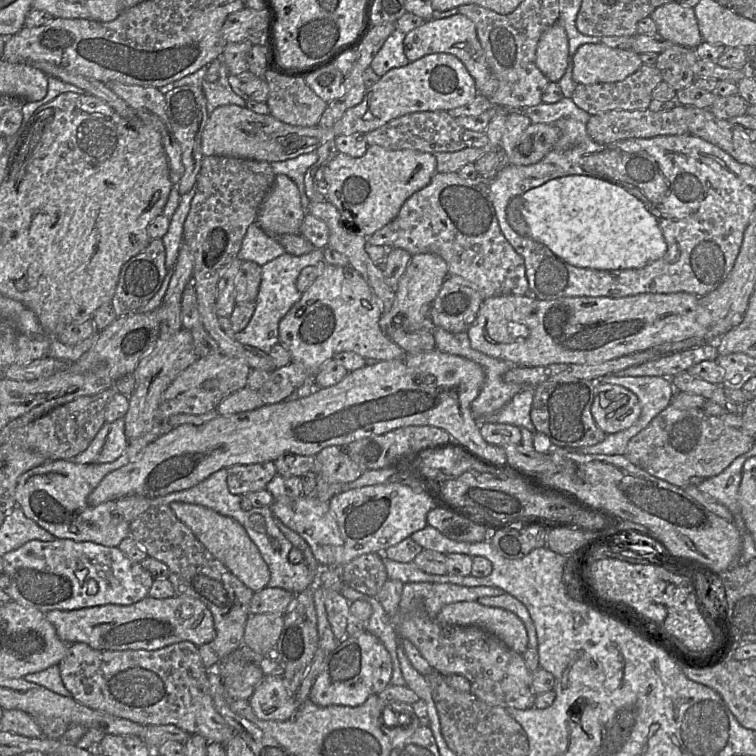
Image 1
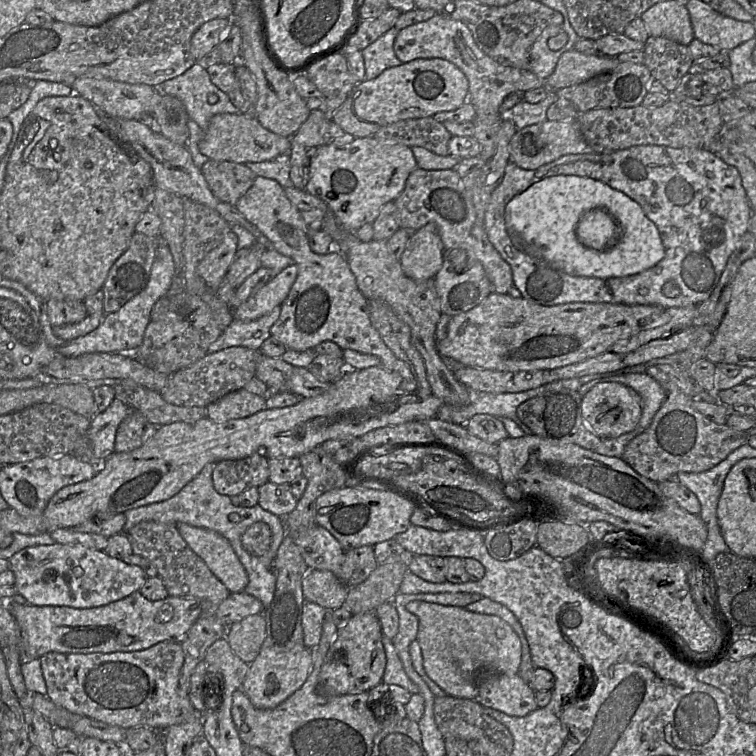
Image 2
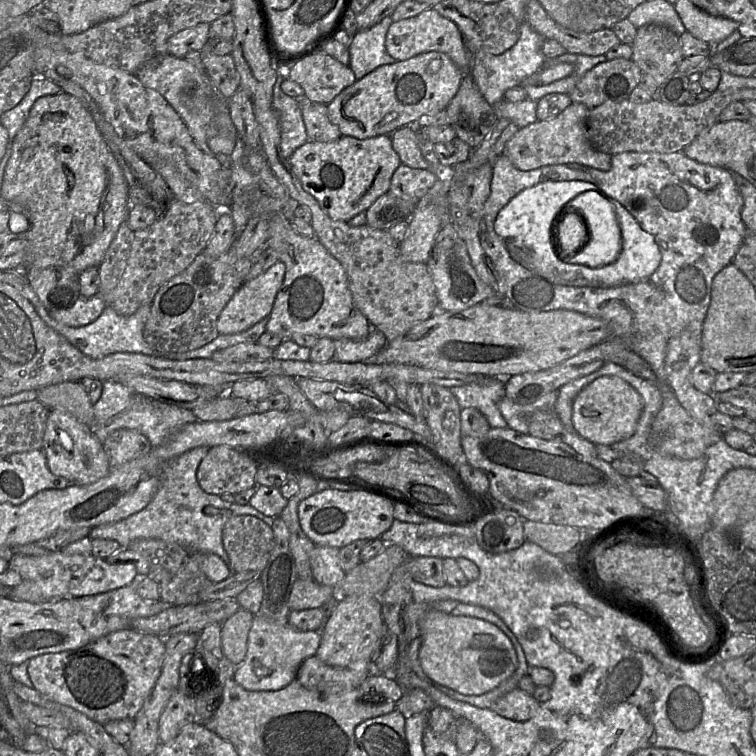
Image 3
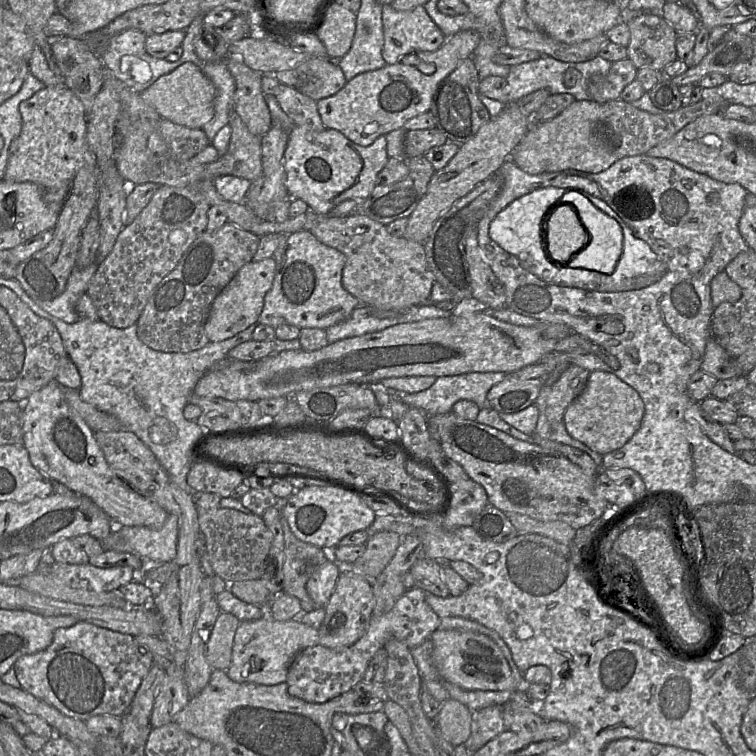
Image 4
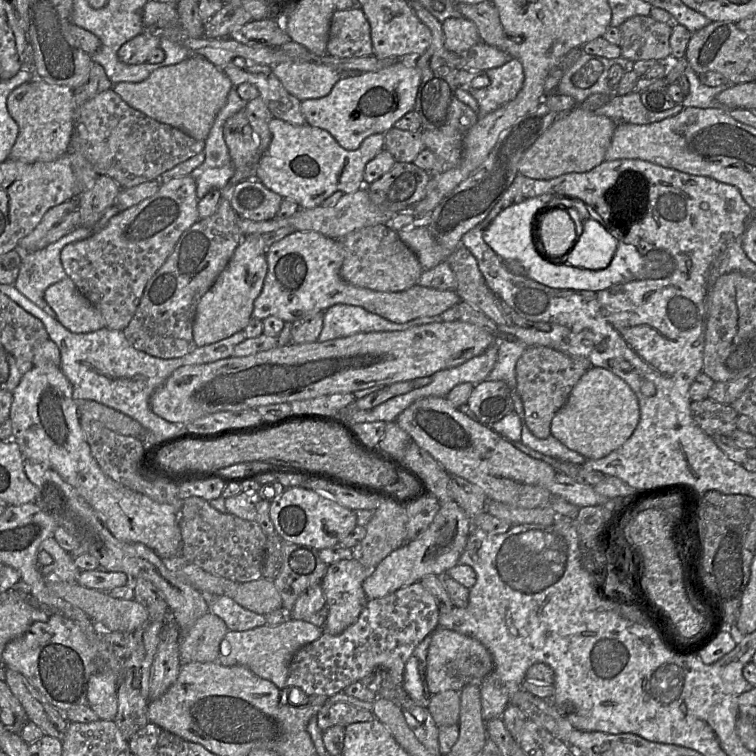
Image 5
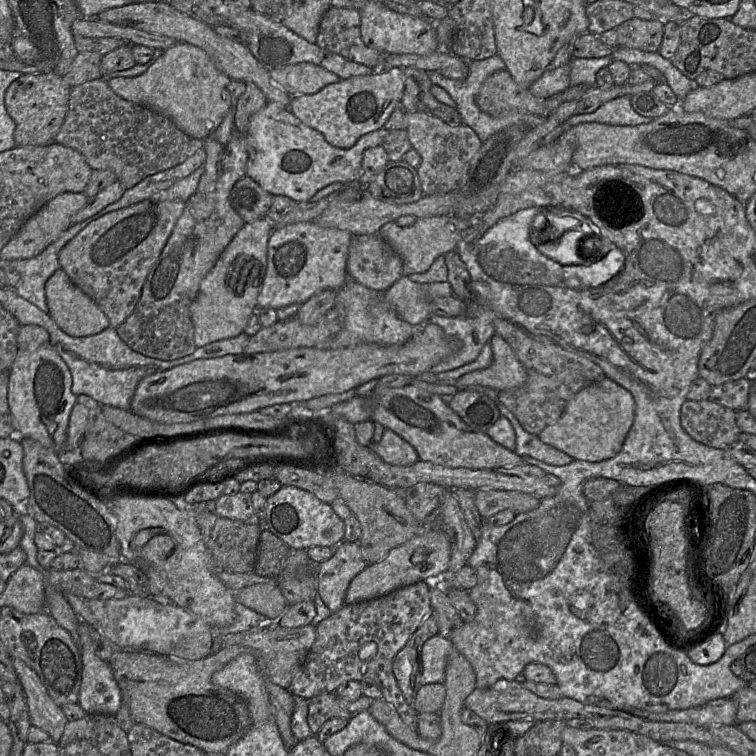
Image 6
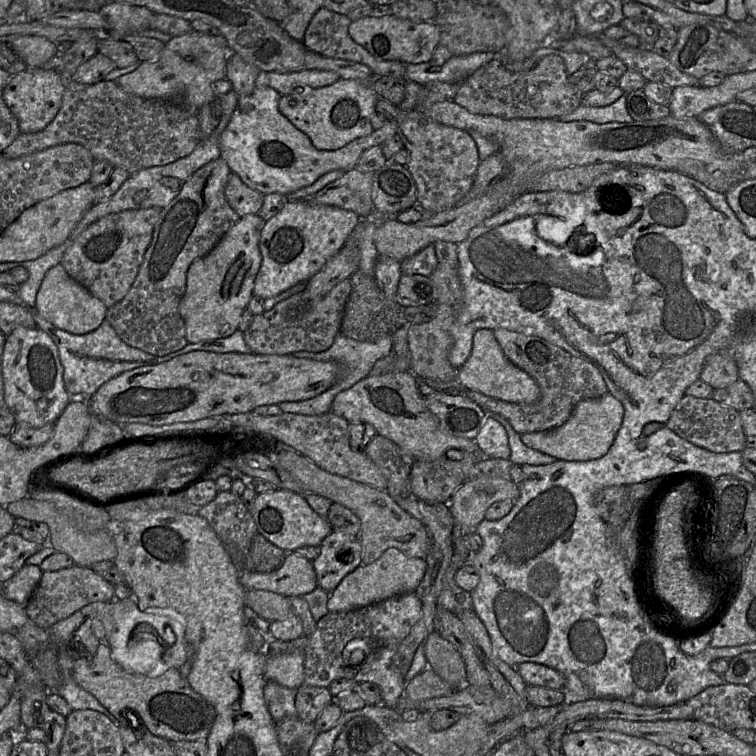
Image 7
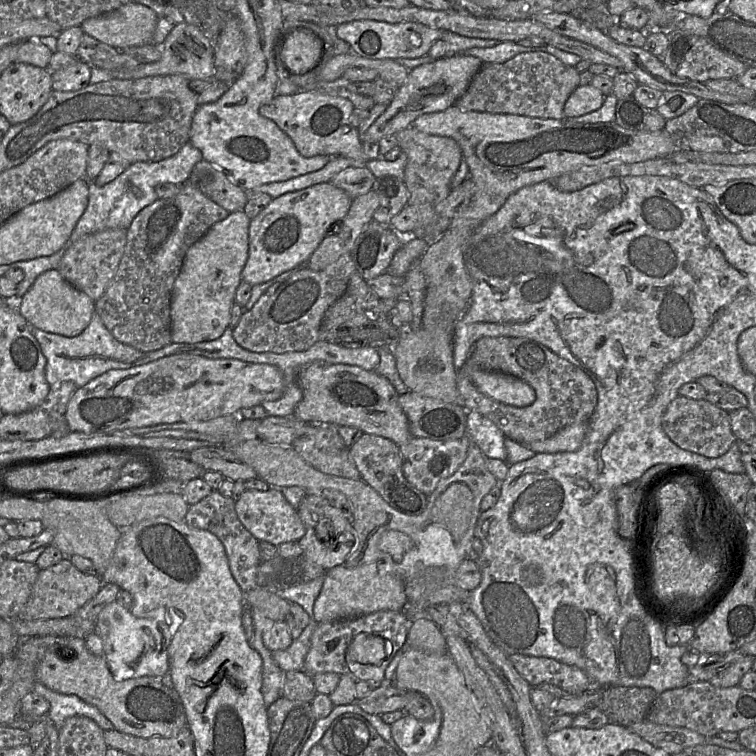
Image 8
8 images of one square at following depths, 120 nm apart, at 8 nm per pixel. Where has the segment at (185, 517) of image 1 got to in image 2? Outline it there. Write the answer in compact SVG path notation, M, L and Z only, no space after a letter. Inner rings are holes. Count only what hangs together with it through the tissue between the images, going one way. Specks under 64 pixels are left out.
M177 523L177 528L188 546L201 557L213 574L229 589L231 593L242 592L248 584L248 574L231 543L220 533L187 523Z

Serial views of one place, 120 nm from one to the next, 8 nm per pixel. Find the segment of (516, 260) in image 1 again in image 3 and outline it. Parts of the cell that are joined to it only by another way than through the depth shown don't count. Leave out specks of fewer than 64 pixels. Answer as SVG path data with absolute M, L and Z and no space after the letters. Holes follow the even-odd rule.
M401 163L393 173L388 192L416 205L437 180L431 170L411 168Z

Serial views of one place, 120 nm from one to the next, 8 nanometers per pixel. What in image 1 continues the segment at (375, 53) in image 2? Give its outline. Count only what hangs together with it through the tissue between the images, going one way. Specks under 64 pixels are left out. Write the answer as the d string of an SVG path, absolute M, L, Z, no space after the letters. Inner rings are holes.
M395 29L374 56L370 67L380 77L393 68L403 67L410 63L404 52L405 34Z

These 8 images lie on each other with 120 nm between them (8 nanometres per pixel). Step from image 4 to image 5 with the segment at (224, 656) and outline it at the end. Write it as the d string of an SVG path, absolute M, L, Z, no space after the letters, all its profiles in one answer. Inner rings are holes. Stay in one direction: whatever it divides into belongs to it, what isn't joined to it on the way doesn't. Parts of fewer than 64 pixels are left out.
M209 612L199 618L187 631L182 632L179 644L183 662L216 662L220 643L228 632L225 622Z

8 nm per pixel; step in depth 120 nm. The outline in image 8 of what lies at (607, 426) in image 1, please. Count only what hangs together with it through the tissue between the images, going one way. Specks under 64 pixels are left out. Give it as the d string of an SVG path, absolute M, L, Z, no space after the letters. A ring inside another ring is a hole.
M579 422L563 428L547 439L522 445L534 453L573 452L581 447L587 431L588 422Z

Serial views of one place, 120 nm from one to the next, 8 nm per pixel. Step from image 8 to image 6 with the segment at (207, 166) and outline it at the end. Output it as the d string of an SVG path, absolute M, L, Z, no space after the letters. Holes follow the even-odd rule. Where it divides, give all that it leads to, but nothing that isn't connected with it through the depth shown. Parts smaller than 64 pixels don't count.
M245 175L234 184L229 202L245 223L251 223L266 217L273 196Z

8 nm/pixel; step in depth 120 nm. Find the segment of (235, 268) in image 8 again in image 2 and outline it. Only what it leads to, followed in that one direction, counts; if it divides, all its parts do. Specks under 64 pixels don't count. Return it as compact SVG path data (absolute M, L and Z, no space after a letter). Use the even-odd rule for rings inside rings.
M293 264L273 276L245 302L233 309L234 319L252 321L269 314L287 298L297 274L298 268Z

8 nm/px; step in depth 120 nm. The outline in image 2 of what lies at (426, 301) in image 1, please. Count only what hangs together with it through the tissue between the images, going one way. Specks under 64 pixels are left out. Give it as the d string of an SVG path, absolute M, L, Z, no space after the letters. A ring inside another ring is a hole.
M433 223L409 236L399 259L404 273L415 280L433 279L443 265L444 245Z

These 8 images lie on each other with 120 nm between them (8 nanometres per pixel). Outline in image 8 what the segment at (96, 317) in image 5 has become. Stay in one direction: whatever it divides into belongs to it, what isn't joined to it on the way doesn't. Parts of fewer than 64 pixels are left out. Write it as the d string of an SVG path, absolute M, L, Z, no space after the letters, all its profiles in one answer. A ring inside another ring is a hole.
M51 269L39 275L20 299L19 312L31 326L66 337L82 333L96 311L95 301L68 283L58 269Z

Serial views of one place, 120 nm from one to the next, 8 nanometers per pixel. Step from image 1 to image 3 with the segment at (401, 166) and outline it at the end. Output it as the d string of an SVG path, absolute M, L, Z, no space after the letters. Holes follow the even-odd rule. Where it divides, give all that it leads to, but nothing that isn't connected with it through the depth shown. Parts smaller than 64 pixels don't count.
M343 135L333 142L307 140L293 152L288 163L304 191L318 201L332 220L348 222L389 191L393 173L401 161L392 147L390 135L367 139Z

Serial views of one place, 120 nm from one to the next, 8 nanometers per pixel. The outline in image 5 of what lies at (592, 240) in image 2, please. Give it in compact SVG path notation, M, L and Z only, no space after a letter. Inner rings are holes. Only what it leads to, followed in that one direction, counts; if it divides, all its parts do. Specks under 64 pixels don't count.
M570 199L569 201L580 211L585 220L583 231L578 237L576 246L568 256L563 256L564 259L561 260L551 260L590 270L606 268L610 264L621 239L621 224L612 223L610 219L604 220L598 214L595 217L586 211L579 200Z

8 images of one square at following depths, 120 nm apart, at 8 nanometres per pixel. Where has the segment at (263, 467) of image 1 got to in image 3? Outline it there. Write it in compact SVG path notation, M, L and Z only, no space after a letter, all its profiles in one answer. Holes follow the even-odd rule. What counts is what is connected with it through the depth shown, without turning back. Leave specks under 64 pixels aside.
M226 445L209 449L197 469L197 480L204 492L222 496L236 495L256 485L256 474L262 463L255 457L249 456L244 450Z

